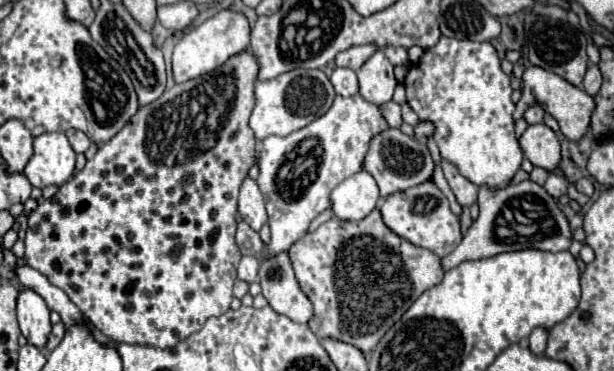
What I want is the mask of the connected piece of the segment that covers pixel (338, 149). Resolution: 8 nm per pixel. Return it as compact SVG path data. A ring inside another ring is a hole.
M360 94L354 96L336 96L334 104L330 106L330 110L316 118L314 122L310 122L308 126L280 138L280 136L268 136L266 140L262 140L262 150L260 150L260 160L258 160L258 168L260 168L260 176L258 176L258 186L262 190L262 196L266 200L266 212L268 212L268 224L270 224L270 244L268 250L274 252L284 252L292 246L292 242L296 242L298 238L302 238L306 234L308 224L326 208L330 208L330 192L348 176L360 172L364 168L364 158L368 154L370 148L370 140L374 136L378 136L380 132L384 132L388 128L386 118L382 114L382 110L376 104L366 102Z

